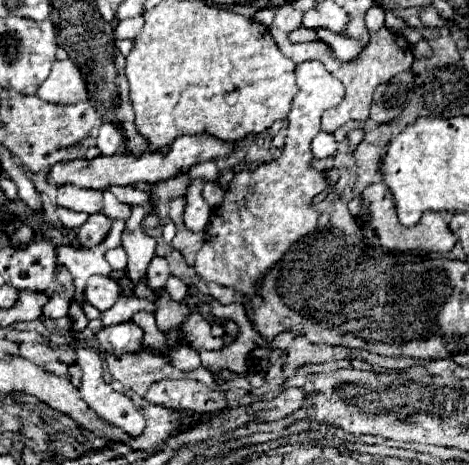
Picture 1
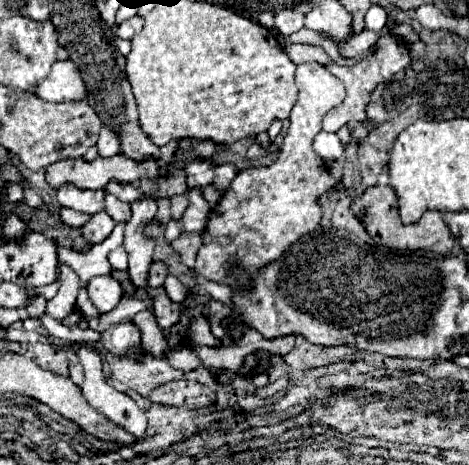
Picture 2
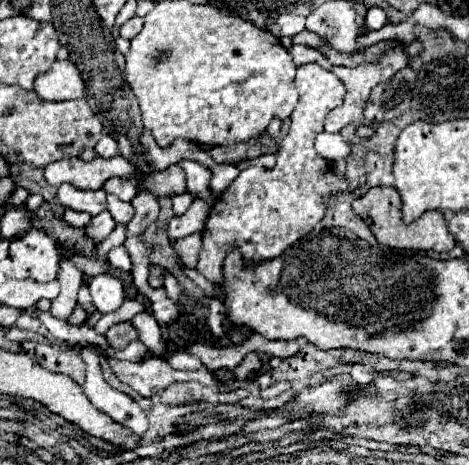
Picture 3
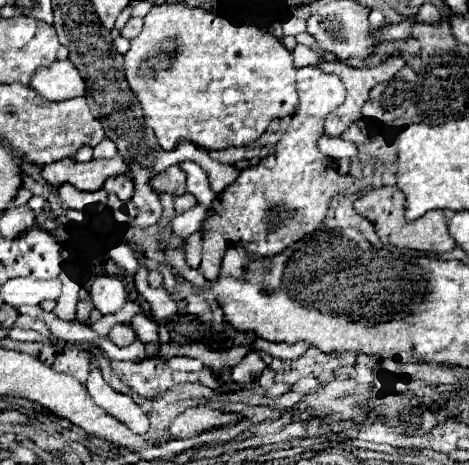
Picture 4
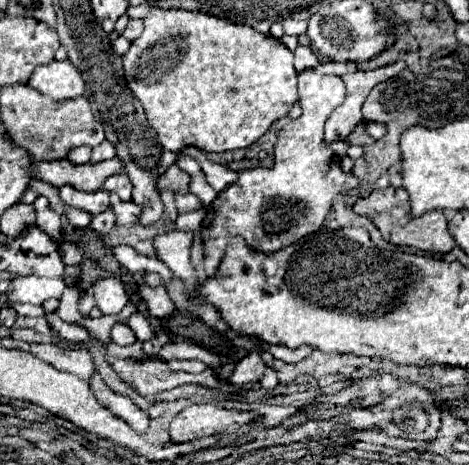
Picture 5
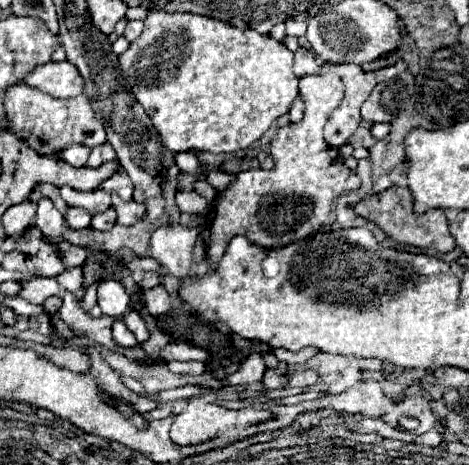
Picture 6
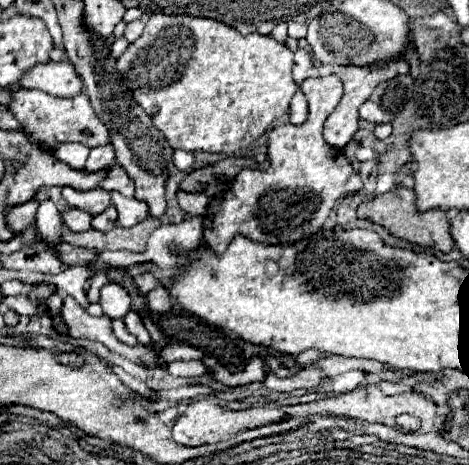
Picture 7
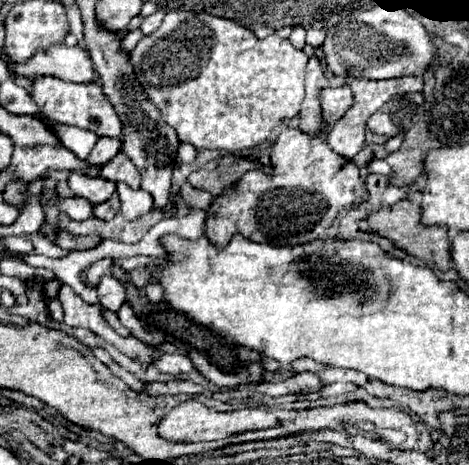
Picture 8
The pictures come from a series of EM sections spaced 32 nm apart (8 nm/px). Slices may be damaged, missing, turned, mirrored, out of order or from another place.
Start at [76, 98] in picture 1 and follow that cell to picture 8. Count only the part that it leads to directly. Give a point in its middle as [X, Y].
[68, 63]

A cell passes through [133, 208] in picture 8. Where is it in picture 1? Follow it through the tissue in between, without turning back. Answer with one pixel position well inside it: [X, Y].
[113, 208]

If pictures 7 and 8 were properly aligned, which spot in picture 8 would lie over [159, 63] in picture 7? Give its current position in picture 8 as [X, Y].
[174, 57]

